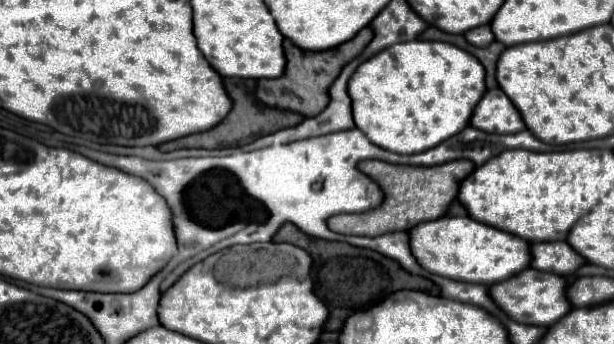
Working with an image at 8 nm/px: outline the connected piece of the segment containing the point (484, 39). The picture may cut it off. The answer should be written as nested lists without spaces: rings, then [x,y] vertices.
[[[482,25],[478,29],[470,29],[466,35],[466,41],[476,45],[476,47],[486,47],[494,41],[494,33],[490,33],[490,27],[488,25]]]

